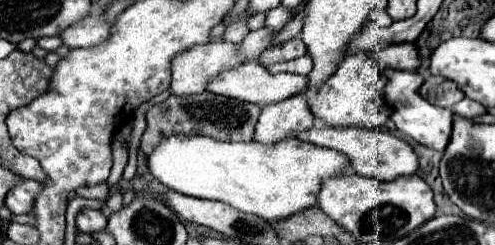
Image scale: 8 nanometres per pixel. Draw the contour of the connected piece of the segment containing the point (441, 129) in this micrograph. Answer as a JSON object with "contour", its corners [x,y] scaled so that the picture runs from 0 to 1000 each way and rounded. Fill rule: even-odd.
{"contour":[[[782,286],[782,351],[778,351],[778,416],[798,441],[790,490],[798,514],[838,580],[875,604],[875,612],[899,612],[907,571],[911,571],[911,531],[915,531],[915,457],[907,441],[887,441],[867,424],[842,384],[846,343],[855,335],[855,310],[846,294],[802,294],[802,286]]]}

